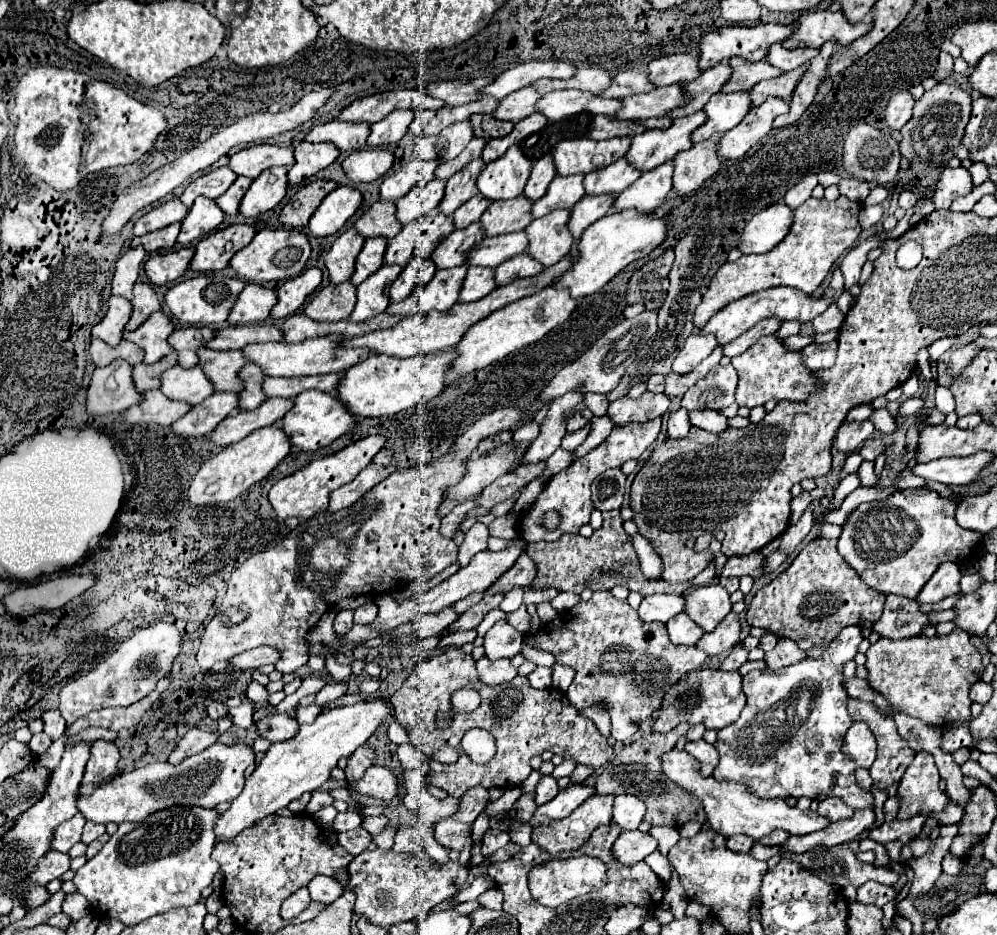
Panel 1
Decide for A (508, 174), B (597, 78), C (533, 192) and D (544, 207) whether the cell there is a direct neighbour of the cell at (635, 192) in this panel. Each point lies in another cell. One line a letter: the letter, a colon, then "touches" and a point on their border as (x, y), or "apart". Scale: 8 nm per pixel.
A: apart
B: apart
C: apart
D: apart

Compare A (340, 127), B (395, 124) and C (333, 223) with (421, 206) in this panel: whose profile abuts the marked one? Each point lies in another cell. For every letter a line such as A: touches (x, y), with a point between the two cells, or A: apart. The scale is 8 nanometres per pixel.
A: apart
B: apart
C: apart

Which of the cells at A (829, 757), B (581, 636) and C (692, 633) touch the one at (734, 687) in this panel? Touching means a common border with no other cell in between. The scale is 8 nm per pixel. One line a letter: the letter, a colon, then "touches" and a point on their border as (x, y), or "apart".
A: touches (742, 708)
B: touches (671, 686)
C: apart

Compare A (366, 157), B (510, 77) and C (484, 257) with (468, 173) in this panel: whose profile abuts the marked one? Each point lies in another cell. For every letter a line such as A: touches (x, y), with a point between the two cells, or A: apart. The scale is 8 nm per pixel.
A: apart
B: apart
C: apart

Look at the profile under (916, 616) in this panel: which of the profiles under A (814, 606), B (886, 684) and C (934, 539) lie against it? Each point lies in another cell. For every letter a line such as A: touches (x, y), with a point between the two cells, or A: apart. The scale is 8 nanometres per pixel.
A: touches (882, 611)
B: touches (901, 638)
C: touches (901, 595)

